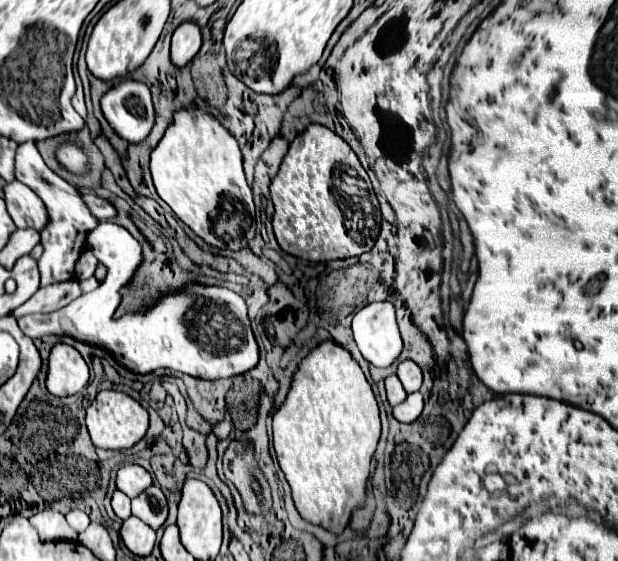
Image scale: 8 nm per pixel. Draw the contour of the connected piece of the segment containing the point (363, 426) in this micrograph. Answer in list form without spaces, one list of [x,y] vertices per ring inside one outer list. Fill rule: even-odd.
[[[323,341],[311,351],[293,377],[291,391],[279,411],[273,415],[273,445],[279,467],[291,487],[299,515],[325,531],[339,535],[351,521],[353,511],[365,505],[367,479],[371,471],[371,457],[381,435],[379,407],[361,367],[349,351],[335,341]]]

